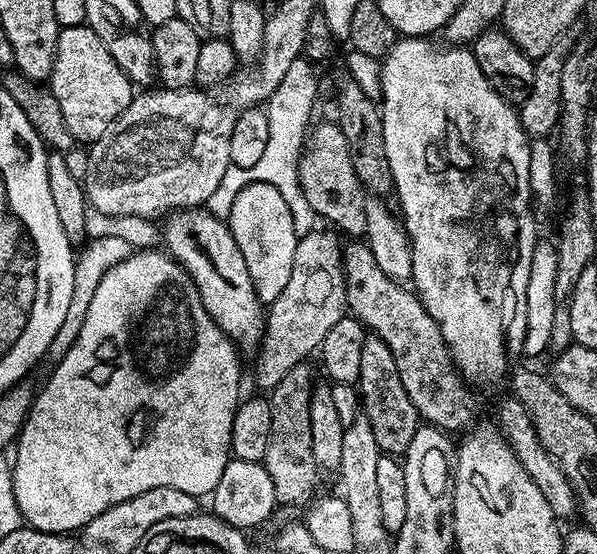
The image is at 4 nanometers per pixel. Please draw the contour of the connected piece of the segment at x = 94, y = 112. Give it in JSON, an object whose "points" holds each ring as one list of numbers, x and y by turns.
{"points":[[87,26,58,31,53,73,49,75,47,87,55,102,59,102,63,122,77,142,98,140,103,130,107,130,107,126,127,110,135,95,133,81,117,65,115,58,111,58,111,50,99,42,99,34]]}

